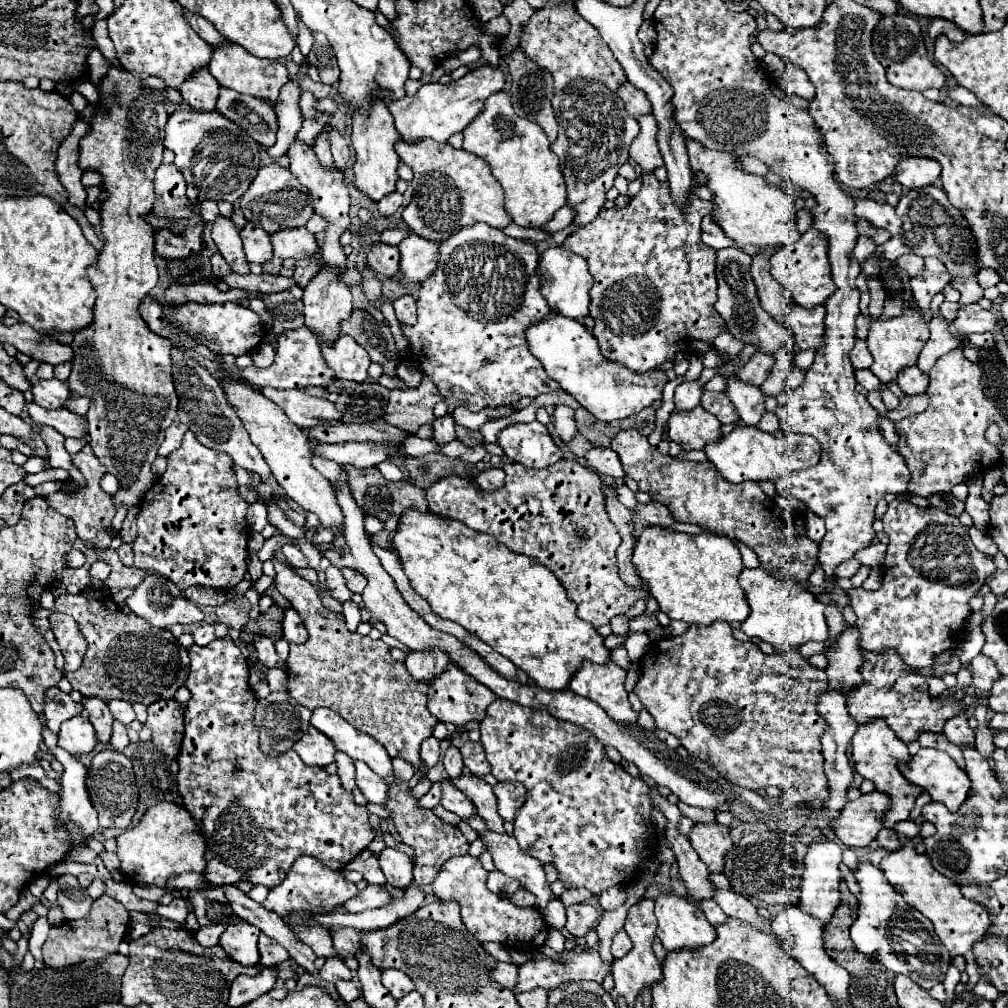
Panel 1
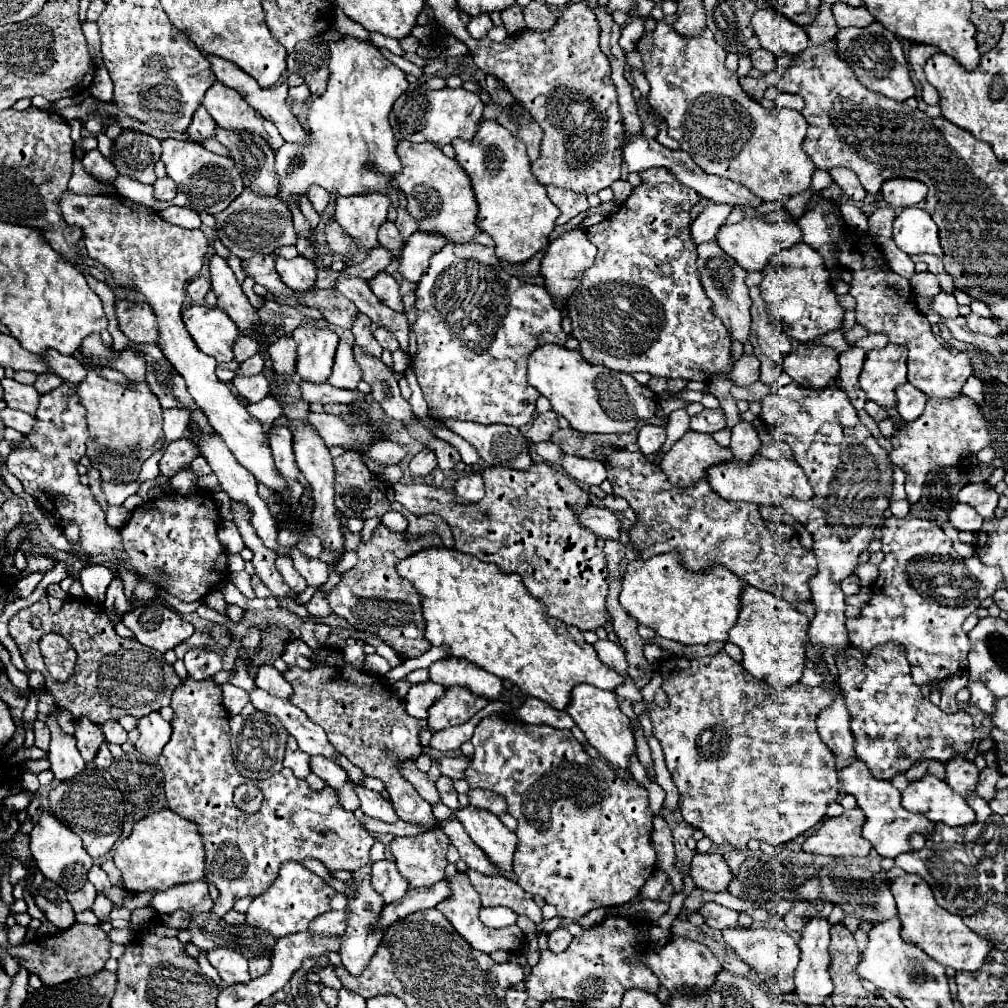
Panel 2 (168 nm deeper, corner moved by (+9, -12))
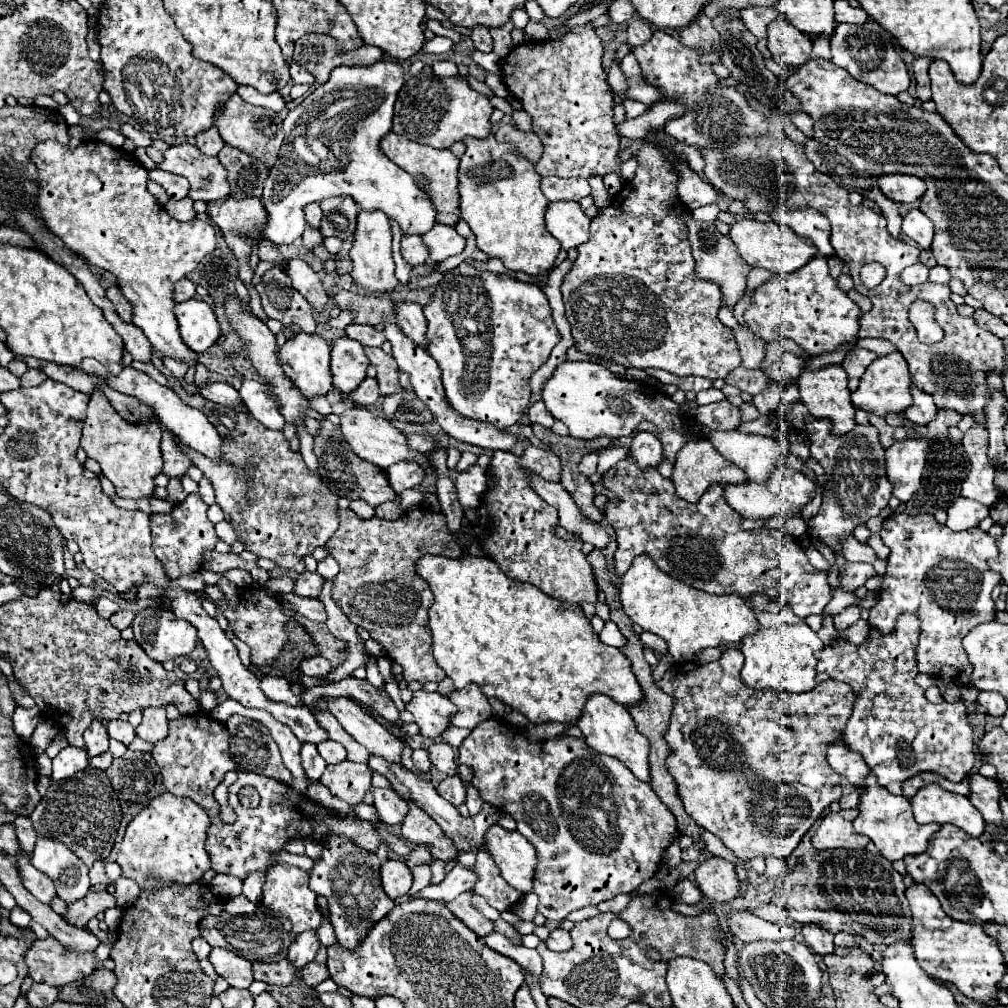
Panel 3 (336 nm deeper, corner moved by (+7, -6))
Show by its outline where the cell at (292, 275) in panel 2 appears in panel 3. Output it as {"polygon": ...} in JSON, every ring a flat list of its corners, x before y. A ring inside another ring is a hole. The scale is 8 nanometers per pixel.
{"polygon":[[290,260,286,266,286,274,292,280,292,286,310,302,310,306,316,312,324,312,330,296,326,294,326,290,322,288,322,282,318,278,318,274,304,262,304,260]]}

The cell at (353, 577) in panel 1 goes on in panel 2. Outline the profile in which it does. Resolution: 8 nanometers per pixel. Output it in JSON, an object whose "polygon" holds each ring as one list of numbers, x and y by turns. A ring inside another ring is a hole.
{"polygon":[[344,526,344,536,346,536,346,550,357,552,360,562,352,570,342,574,340,582,330,590,328,602,334,614,346,618,352,628,382,638,398,652,408,652,410,658,428,652,432,644,424,638,424,616,420,612,420,596,416,596,416,590,404,578,398,576,396,564,400,558,406,558,408,554,414,554,422,548,440,546,438,536,428,534,414,542,404,542,402,534,390,532,384,526,378,526,372,532,370,542,366,544,360,540,358,534,348,532,346,526]]}

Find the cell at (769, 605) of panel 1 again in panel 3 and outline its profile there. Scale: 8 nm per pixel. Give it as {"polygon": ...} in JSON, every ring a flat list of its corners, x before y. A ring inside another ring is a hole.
{"polygon":[[764,594,750,598,750,608,754,610,760,630,754,636,742,640,740,652,744,654,744,668,740,672,742,682,748,688,772,688,778,692,808,692,816,686,816,658,814,652,822,650,824,644,814,630,798,618,790,606,778,604]]}

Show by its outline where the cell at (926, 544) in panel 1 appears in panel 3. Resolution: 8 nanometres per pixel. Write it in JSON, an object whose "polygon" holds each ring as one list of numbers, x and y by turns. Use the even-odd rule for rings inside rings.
{"polygon":[[906,512,892,514,890,518,886,518,884,526,880,530,880,536,892,552,888,556,886,574,882,578,882,588,878,592,878,604,870,610,868,624,876,626,882,634,890,634,894,630,896,618,902,612,918,614,922,620,920,644,916,650,918,670,922,674,930,674,930,676,936,676,942,680,952,680,958,686,970,686,972,666,962,648,962,638,974,626,996,618,996,606,994,606,994,600,990,594,992,594,992,588,1000,582,1000,574,994,574,988,568,988,558,998,554,996,540,990,538,980,528,966,530,966,532,952,532,950,528,938,524,932,514,908,516]]}

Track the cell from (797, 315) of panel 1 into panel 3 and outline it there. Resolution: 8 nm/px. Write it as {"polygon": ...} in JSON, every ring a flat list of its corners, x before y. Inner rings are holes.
{"polygon":[[826,366,818,372,810,372,810,370,802,370,800,378,798,378,798,388,800,388,800,396,802,396,802,402,806,404,808,412,814,416,814,418,820,418,820,420,830,420,832,426,830,426,830,434,834,436,844,436,848,434,850,430,854,430,856,426,856,420,854,420,854,406,850,402,850,390,848,390,848,374,844,372,842,366]]}

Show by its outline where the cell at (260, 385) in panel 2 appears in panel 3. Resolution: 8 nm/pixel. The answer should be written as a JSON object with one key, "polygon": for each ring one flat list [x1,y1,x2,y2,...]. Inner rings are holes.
{"polygon":[[244,380,238,394,256,420,260,420,266,428,282,430,284,416,280,414,280,406,278,402,274,402,274,396,270,394,270,388,266,384,260,384,256,380]]}

